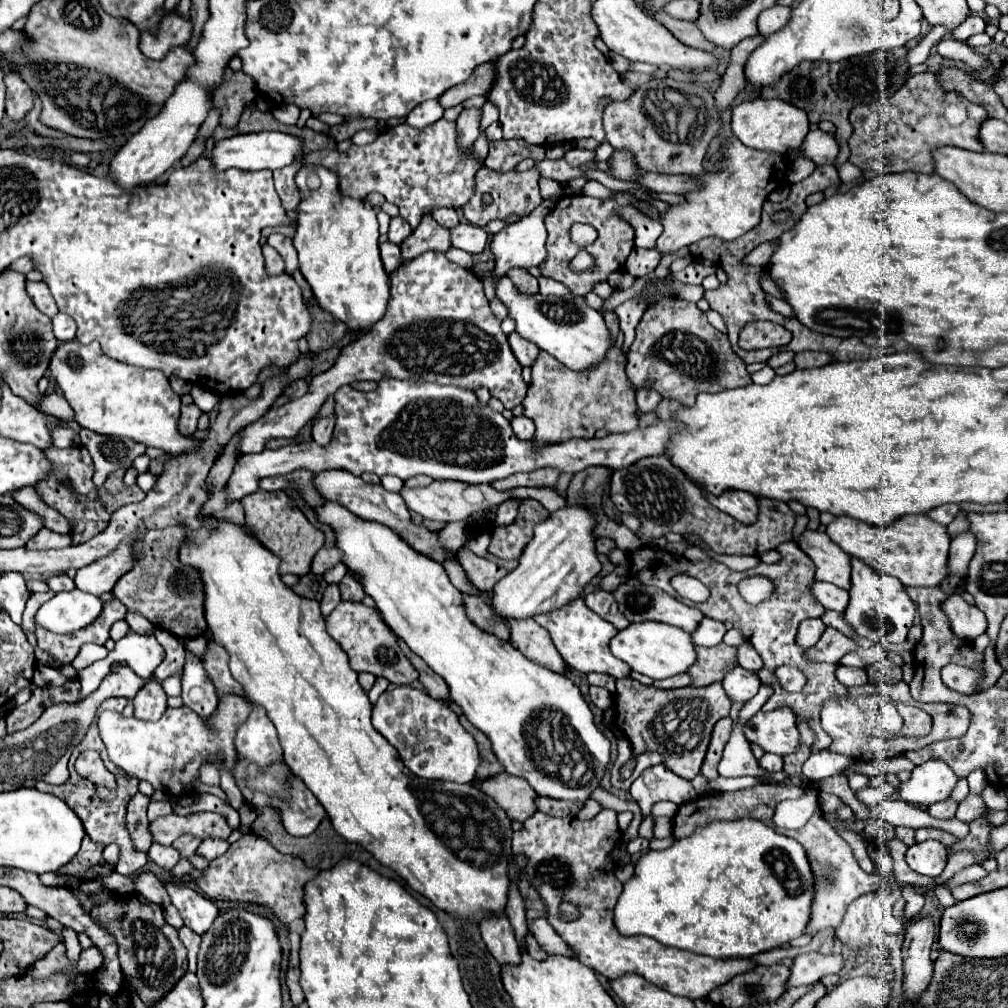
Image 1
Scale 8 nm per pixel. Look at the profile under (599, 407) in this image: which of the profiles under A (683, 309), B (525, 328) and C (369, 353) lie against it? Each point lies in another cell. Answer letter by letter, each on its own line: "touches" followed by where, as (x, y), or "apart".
A: touches (627, 375)
B: touches (572, 368)
C: touches (525, 395)

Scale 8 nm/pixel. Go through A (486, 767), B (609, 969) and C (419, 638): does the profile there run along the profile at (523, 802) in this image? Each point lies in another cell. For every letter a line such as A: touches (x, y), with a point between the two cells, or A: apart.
A: touches (489, 776)
B: touches (529, 817)
C: touches (522, 778)

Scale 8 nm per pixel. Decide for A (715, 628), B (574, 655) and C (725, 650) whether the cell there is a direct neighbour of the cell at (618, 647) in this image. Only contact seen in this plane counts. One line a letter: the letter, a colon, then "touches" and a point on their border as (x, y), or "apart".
A: touches (691, 639)
B: touches (614, 654)
C: touches (695, 659)

